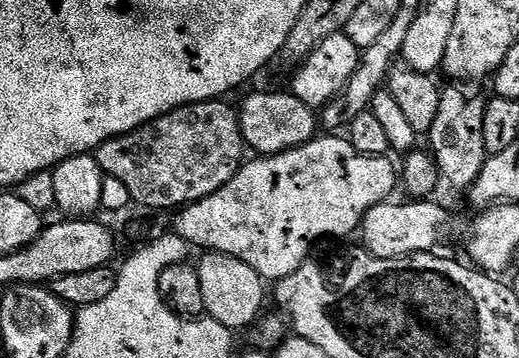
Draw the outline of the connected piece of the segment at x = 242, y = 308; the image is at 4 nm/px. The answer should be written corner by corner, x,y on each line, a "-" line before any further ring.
206,251
201,256
202,258
196,261
196,268
200,275
200,288
204,294
205,316
211,317
216,323
228,327
231,331
246,329
250,324
253,326
263,316
262,308
265,307
266,301
268,305
267,282
256,271
252,271
248,263
232,255

